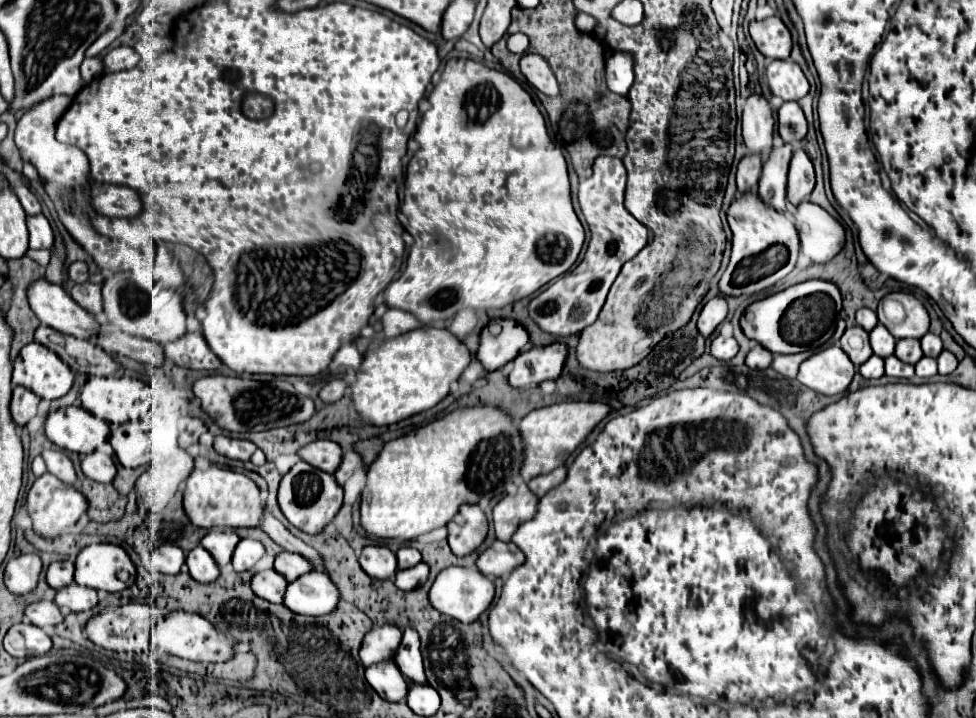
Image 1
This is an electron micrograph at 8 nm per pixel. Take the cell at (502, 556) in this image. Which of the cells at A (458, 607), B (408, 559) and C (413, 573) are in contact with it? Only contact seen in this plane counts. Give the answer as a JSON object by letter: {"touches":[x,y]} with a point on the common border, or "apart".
{"A":{"touches":[485,575]},"B":"apart","C":"apart"}

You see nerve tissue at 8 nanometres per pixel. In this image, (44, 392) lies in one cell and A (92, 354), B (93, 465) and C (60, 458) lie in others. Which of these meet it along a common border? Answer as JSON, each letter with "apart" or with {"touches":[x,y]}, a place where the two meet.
{"A":{"touches":[56,355]},"B":"apart","C":"apart"}

